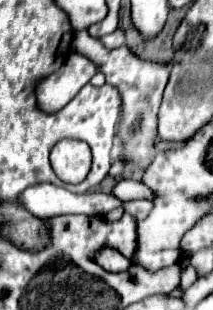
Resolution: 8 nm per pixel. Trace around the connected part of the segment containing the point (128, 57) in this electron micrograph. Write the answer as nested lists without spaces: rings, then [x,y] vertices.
[[[86,29],[76,31],[74,35],[74,49],[78,53],[84,53],[86,57],[94,59],[98,63],[98,69],[106,75],[106,83],[114,85],[122,97],[122,113],[120,113],[120,127],[118,127],[118,137],[122,141],[122,151],[124,151],[124,161],[134,163],[140,169],[148,169],[156,155],[156,143],[160,141],[158,135],[158,107],[162,101],[164,87],[168,83],[170,71],[172,71],[172,61],[160,63],[160,61],[148,61],[140,59],[136,53],[132,53],[130,47],[120,47],[120,49],[106,49],[98,39],[90,37]]]

